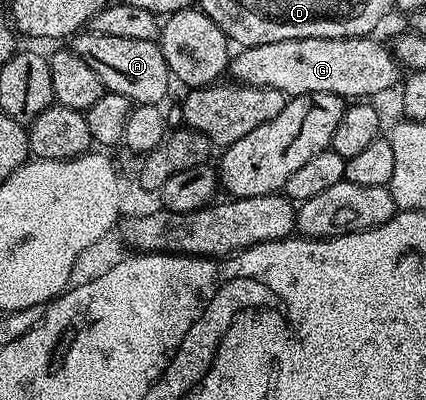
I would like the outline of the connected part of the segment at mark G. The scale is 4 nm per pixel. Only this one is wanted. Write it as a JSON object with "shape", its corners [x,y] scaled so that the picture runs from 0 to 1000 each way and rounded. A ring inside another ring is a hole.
{"shape":[[[878,93],[815,98],[688,98],[629,113],[570,118],[538,153],[535,178],[561,208],[594,218],[657,223],[674,243],[723,233],[779,233],[812,253],[859,253],[869,238],[915,228],[937,215],[939,160],[913,115],[885,108]]]}

